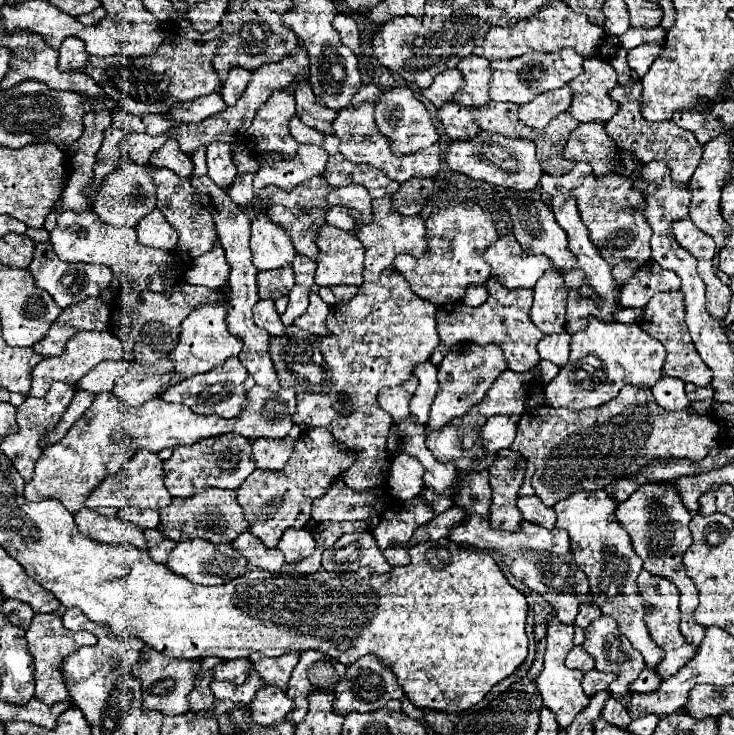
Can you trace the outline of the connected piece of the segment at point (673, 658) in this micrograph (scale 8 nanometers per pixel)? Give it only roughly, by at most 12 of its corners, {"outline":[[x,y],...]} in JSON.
{"outline":[[645,570],[637,584],[649,636],[665,658],[655,668],[677,674],[697,648],[679,630],[679,590]]}

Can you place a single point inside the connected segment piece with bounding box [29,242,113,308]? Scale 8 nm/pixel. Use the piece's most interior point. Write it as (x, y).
(68, 283)

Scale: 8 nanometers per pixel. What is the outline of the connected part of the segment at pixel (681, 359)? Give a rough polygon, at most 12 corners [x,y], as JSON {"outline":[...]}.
{"outline":[[681,292],[655,294],[641,328],[667,350],[663,376],[697,386],[711,370],[685,328]]}

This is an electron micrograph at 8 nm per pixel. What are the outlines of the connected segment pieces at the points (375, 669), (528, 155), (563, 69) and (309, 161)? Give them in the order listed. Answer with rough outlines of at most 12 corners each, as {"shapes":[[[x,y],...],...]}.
{"shapes":[[[377,656],[351,664],[335,688],[339,714],[375,712],[405,692]],[[481,130],[453,140],[453,172],[515,190],[543,174],[533,142]],[[565,48],[491,62],[489,98],[527,104],[583,72]],[[301,144],[293,160],[259,154],[255,192],[321,176],[327,152]]]}

